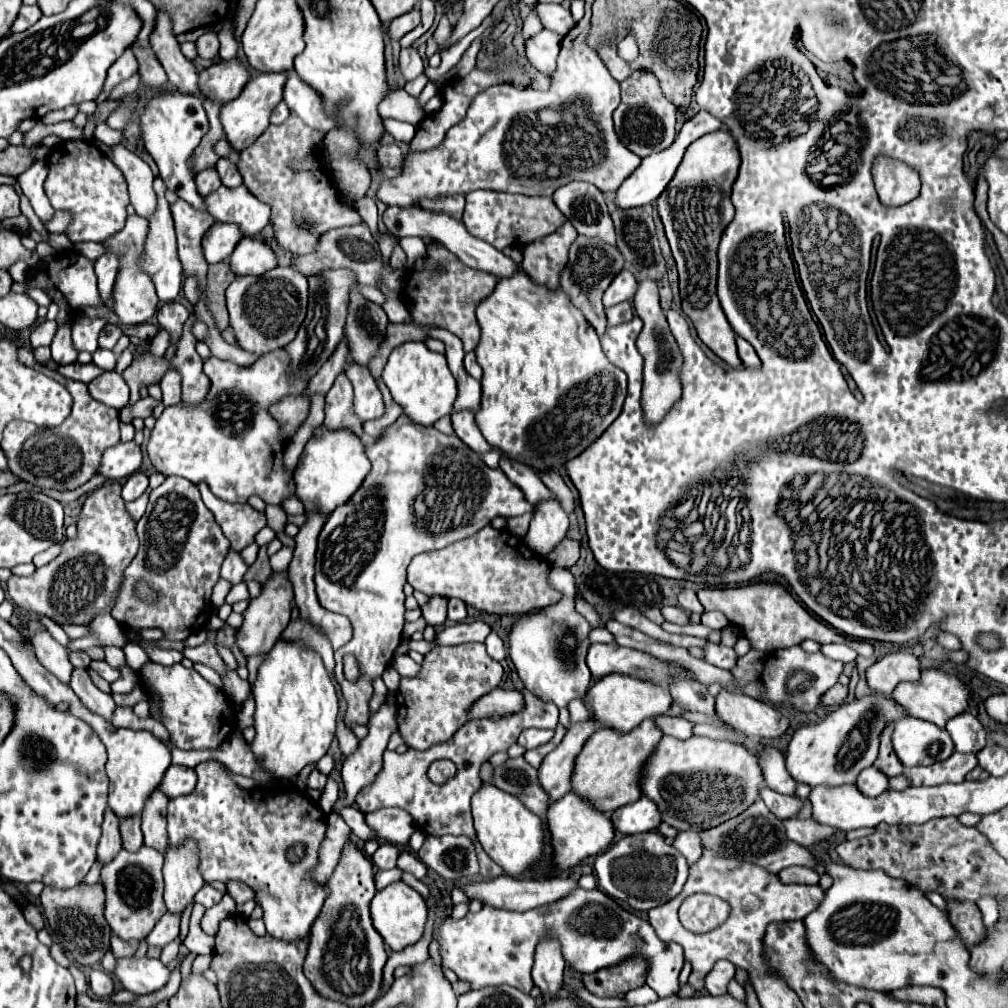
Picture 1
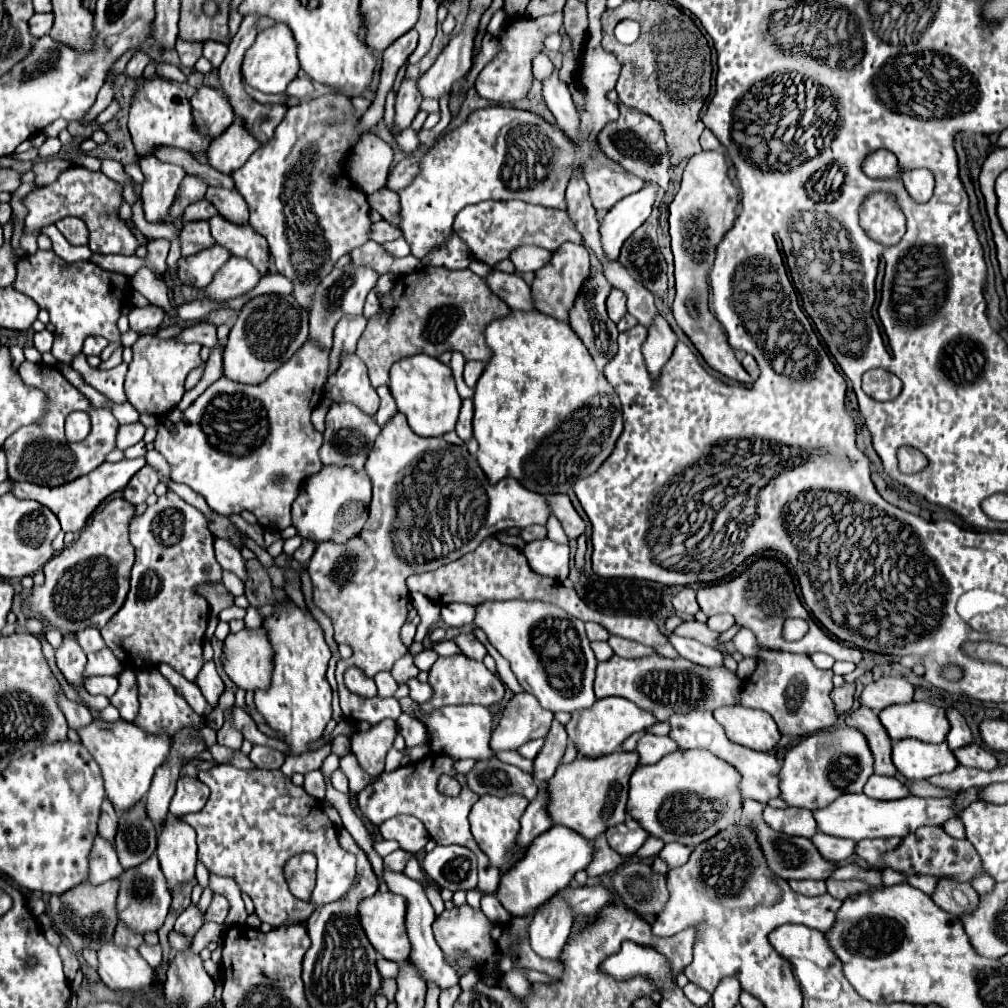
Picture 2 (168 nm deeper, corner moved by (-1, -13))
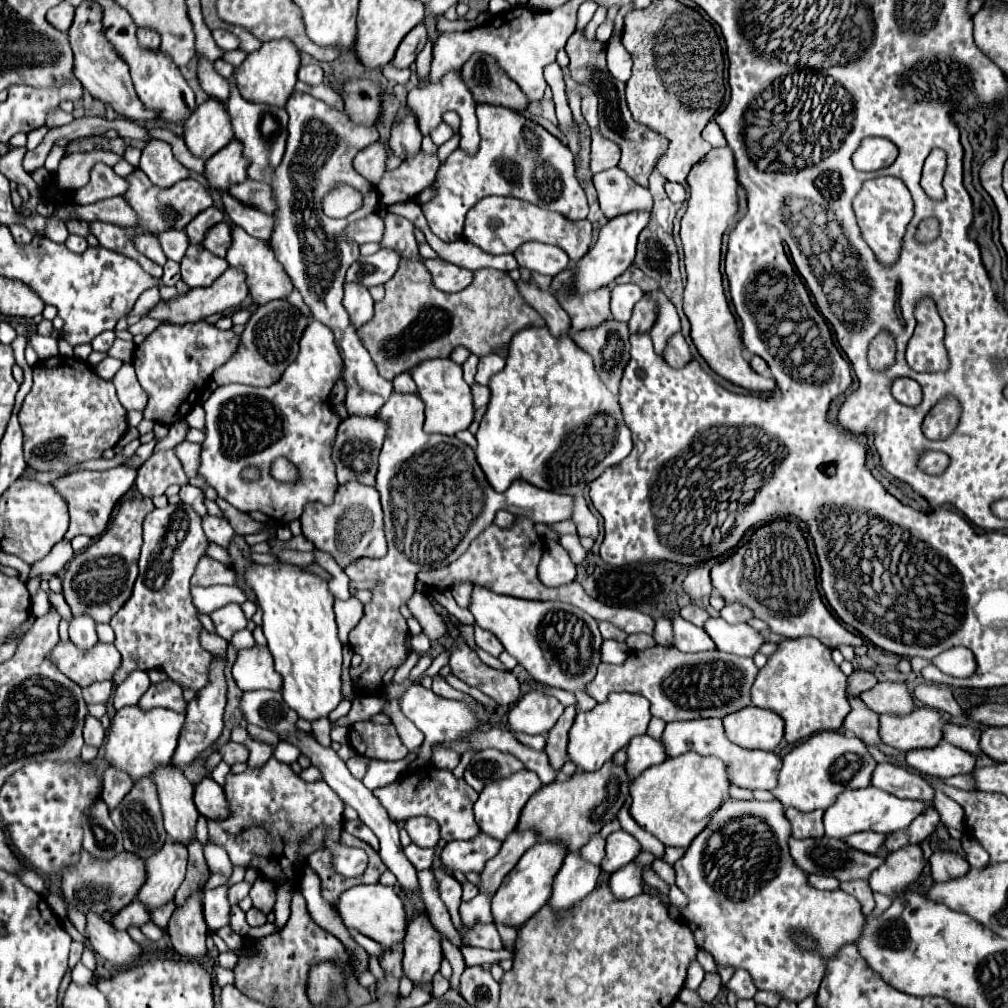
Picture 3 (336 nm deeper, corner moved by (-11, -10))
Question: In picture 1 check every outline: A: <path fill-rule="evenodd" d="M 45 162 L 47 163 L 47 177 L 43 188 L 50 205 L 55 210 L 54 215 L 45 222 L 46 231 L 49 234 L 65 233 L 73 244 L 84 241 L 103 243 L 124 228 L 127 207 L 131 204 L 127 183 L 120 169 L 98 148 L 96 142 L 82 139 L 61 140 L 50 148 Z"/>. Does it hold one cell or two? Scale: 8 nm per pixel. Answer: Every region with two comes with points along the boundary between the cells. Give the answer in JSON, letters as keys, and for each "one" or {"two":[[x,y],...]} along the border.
{"A":{"two":[[55,211],[65,211],[70,216],[70,222],[65,228],[65,232]]}}

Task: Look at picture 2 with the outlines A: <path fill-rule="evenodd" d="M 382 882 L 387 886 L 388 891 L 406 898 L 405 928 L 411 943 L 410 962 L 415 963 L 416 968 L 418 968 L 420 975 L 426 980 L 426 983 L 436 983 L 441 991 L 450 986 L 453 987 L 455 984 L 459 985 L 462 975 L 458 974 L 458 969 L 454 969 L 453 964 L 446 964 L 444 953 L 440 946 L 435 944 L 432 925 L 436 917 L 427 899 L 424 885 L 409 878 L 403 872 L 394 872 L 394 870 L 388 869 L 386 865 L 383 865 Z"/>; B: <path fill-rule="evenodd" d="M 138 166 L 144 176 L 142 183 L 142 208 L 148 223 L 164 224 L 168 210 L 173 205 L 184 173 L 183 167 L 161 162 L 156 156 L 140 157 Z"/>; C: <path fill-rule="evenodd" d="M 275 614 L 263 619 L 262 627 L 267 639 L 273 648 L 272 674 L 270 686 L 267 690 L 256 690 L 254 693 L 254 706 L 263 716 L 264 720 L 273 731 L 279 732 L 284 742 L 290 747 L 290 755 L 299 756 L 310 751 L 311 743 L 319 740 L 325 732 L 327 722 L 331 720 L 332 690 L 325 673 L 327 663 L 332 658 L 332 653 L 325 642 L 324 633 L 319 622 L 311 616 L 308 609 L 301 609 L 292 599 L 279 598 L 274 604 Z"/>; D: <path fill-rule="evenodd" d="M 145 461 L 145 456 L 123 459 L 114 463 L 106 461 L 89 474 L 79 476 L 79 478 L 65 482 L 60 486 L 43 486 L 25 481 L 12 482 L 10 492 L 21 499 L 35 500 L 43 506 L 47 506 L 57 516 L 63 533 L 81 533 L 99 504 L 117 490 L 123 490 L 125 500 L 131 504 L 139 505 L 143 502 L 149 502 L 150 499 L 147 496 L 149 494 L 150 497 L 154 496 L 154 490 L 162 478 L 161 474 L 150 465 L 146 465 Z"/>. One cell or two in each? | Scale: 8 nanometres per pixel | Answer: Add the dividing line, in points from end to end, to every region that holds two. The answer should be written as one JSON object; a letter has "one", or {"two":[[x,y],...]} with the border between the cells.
{"A":"one","B":"one","C":"one","D":{"two":[[145,465],[128,480],[124,490]]}}

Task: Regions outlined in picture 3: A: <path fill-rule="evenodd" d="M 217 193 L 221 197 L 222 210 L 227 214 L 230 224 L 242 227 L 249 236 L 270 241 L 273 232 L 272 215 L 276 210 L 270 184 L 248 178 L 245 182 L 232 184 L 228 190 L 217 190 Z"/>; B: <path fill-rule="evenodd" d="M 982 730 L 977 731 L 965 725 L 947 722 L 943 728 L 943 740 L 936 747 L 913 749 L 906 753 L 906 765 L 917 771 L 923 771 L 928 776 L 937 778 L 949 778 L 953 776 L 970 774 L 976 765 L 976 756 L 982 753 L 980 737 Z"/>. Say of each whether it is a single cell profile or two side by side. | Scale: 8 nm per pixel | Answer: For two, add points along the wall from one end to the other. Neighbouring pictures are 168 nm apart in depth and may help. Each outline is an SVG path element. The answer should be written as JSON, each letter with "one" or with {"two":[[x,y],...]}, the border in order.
{"A":{"two":[[227,191],[239,201],[247,205],[256,206],[271,215]]},"B":{"two":[[943,740],[951,742],[975,756]]}}

